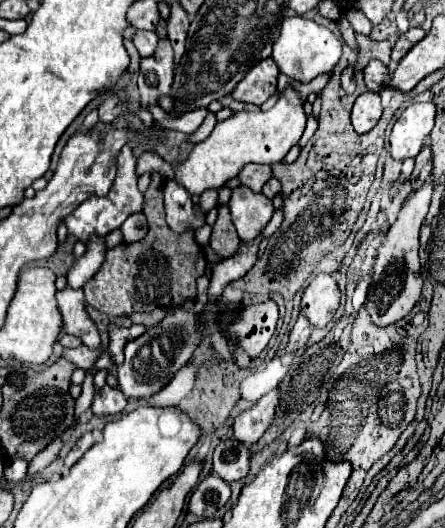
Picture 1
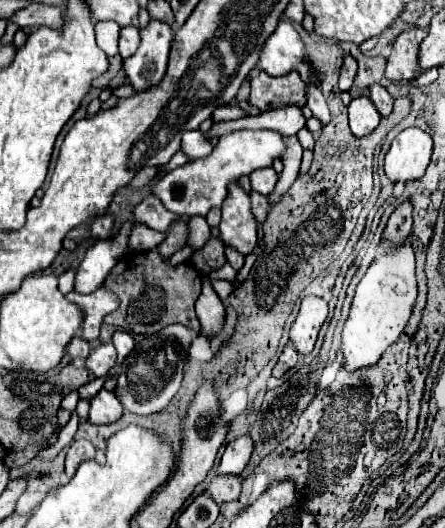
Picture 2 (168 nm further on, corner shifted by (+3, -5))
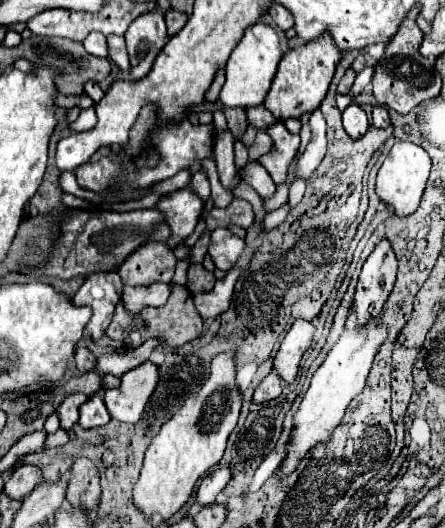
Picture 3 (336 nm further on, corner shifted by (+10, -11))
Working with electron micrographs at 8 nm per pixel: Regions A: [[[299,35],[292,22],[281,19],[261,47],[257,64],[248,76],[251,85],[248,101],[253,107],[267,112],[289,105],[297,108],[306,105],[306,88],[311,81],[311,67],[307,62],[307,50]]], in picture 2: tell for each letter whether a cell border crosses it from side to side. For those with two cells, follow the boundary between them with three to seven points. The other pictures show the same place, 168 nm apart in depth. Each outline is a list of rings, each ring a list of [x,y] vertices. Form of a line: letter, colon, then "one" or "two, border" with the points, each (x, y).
A: two, border (250, 80), (257, 71), (280, 76), (294, 69), (303, 81), (308, 82)

